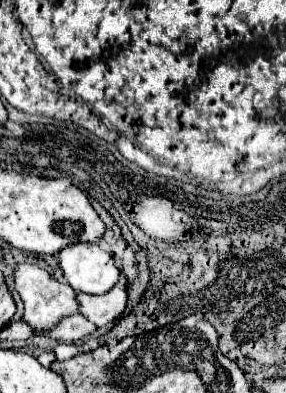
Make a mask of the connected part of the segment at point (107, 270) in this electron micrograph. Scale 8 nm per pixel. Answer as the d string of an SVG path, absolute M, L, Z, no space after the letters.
M76 243L62 249L58 259L68 285L78 293L102 295L120 279L114 257L100 245Z

